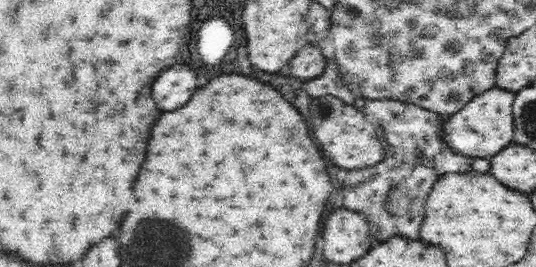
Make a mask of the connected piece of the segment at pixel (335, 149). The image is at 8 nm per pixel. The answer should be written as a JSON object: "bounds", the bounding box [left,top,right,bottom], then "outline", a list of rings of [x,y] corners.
{"bounds":[311,94,385,170],"outline":[[[327,94],[311,100],[311,124],[313,132],[321,144],[321,150],[341,168],[347,170],[364,169],[380,163],[384,159],[385,149],[380,143],[376,128],[371,124],[363,109],[345,104],[336,96]]]}

